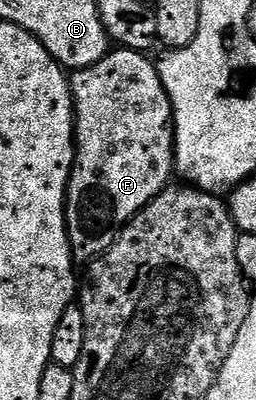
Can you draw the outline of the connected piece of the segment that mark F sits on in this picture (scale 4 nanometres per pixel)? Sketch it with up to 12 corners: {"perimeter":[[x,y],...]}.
{"perimeter":[[145,53],[70,77],[75,262],[175,176],[174,108]]}

